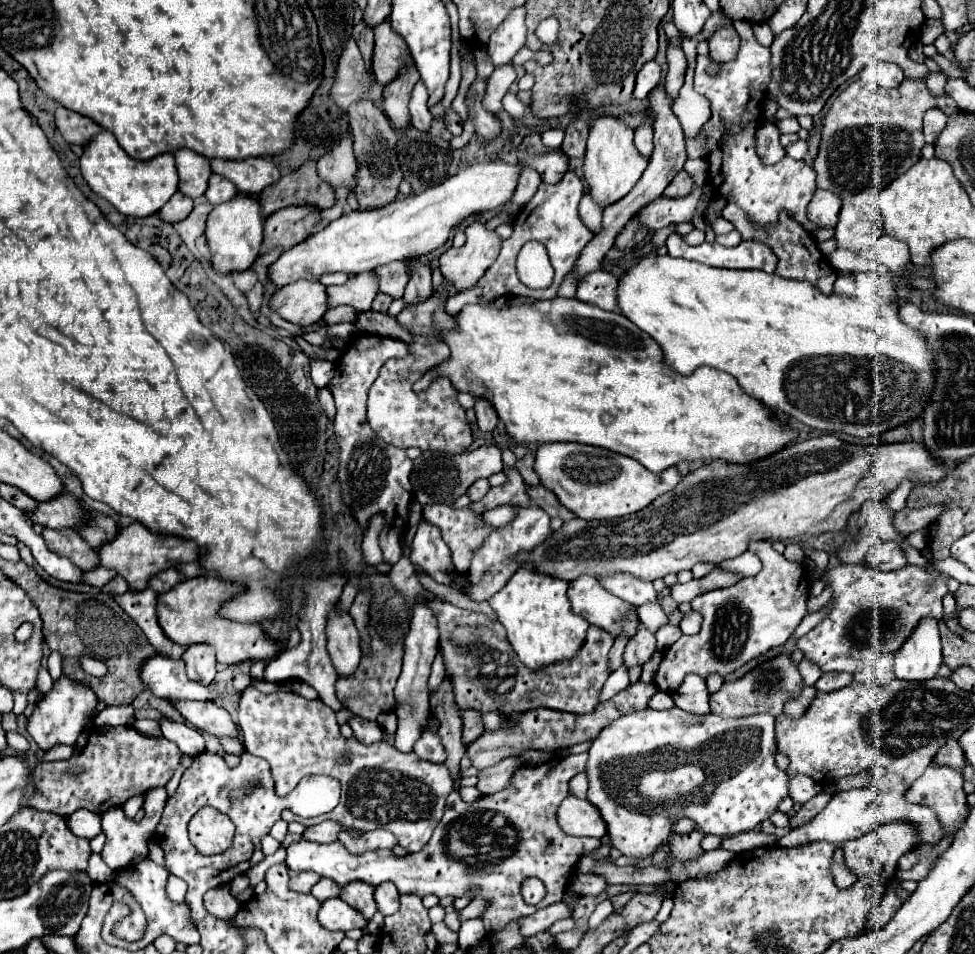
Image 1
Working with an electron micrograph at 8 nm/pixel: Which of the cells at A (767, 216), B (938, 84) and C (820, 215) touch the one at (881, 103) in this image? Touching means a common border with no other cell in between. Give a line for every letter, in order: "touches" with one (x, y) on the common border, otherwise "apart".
A: touches (816, 175)
B: touches (930, 92)
C: touches (839, 196)

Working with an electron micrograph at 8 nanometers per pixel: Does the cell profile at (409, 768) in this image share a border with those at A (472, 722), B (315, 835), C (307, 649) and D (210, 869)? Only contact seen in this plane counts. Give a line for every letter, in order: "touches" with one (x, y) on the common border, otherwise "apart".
A: apart
B: touches (326, 820)
C: touches (327, 705)
D: touches (270, 772)

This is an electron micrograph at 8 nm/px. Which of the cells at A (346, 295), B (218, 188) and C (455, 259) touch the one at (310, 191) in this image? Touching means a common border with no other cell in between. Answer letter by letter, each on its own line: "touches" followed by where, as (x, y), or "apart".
A: apart
B: apart
C: apart

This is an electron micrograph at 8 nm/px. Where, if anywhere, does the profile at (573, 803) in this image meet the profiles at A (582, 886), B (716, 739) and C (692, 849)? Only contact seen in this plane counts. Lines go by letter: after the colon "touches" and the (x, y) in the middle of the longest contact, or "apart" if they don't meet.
A: apart
B: touches (599, 812)
C: apart

